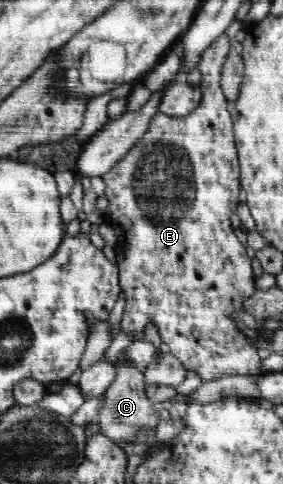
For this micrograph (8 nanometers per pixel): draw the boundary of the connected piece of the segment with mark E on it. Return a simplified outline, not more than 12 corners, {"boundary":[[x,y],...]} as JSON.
{"boundary":[[223,93],[158,112],[104,174],[120,332],[203,382],[261,375],[230,315],[256,292],[230,225],[241,172]]}

